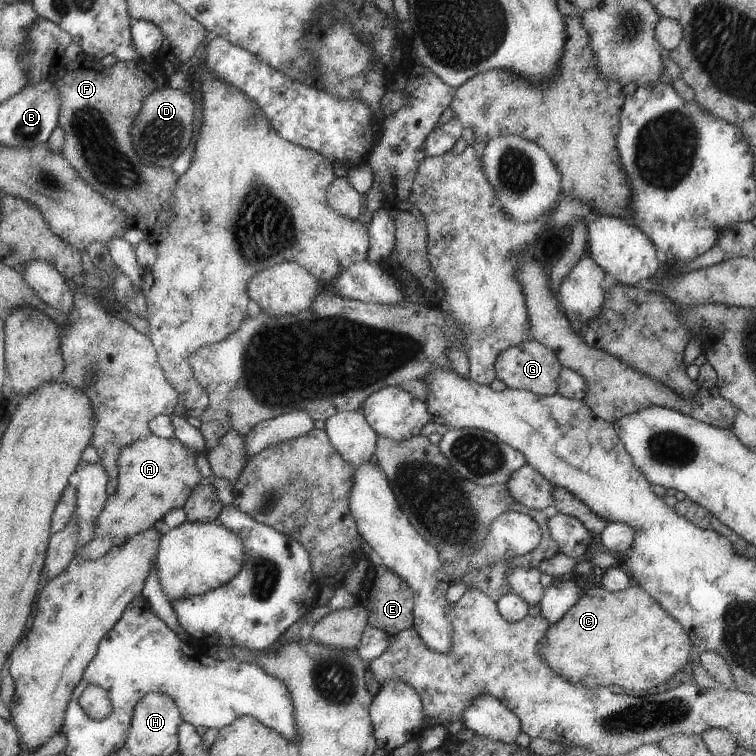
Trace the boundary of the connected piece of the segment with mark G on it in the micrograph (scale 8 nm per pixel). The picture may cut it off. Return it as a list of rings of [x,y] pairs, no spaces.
[[[530,338],[503,351],[497,358],[495,369],[497,372],[495,379],[503,382],[506,388],[528,391],[538,396],[550,396],[556,394],[557,381],[562,366],[559,365],[557,354],[553,350]]]

